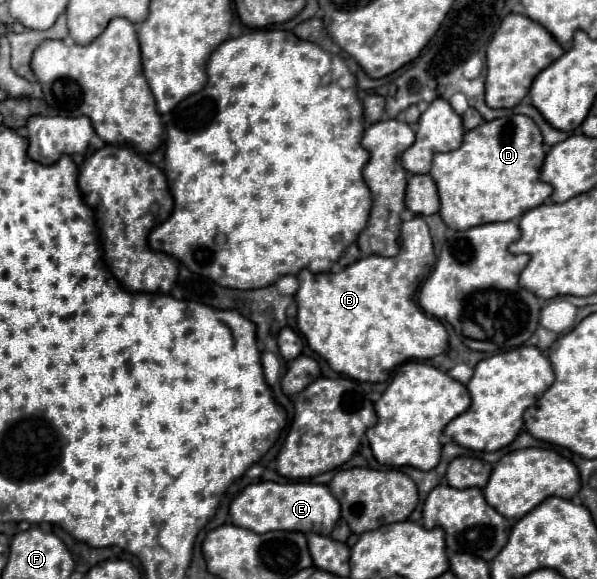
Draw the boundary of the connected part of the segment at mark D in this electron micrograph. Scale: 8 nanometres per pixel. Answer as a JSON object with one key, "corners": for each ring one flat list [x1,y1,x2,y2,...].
{"corners":[[526,115,500,117,466,131,464,143,456,151,438,153,434,155,434,161,432,161,430,177,436,181,436,187,438,187,442,221,454,231,464,231,484,223,514,221,528,209,542,205,552,193,552,187,540,181,540,167,544,163,544,155,546,153,544,153,540,129]]}

